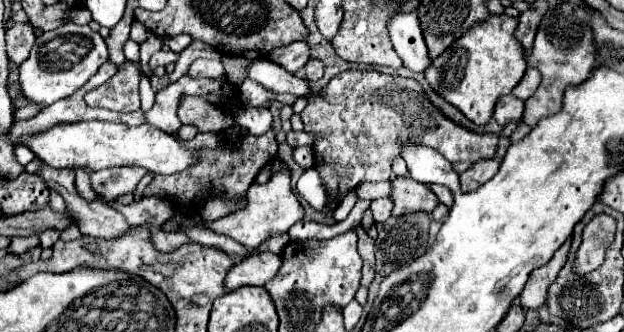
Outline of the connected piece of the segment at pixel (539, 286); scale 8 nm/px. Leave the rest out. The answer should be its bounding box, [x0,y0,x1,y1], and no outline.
[519,239,571,309]

